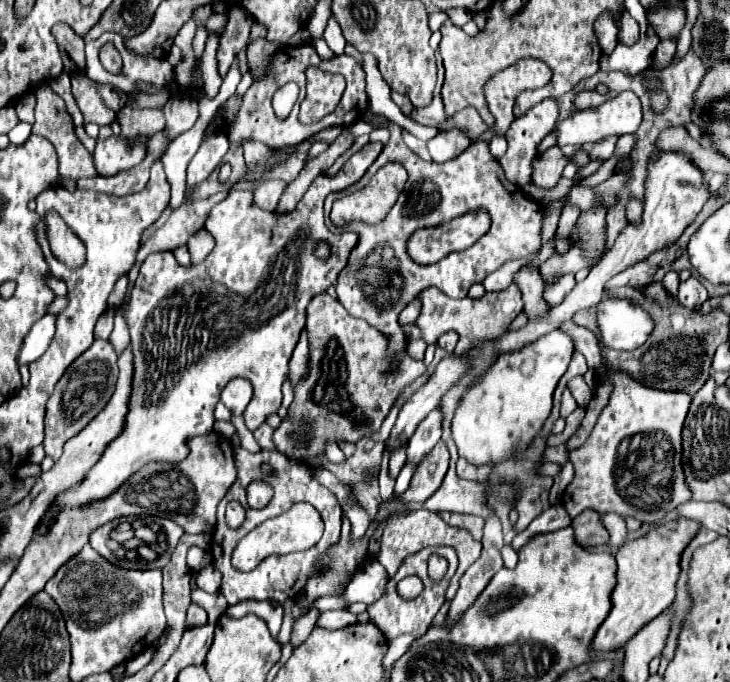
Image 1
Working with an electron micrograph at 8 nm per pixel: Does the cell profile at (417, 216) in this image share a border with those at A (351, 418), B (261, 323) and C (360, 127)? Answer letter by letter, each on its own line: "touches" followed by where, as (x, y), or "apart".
A: touches (370, 326)
B: touches (371, 164)
C: touches (368, 122)

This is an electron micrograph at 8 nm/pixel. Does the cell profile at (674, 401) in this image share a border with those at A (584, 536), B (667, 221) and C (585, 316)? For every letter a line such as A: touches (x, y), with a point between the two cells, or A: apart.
A: touches (585, 510)
B: touches (564, 323)
C: touches (583, 326)

